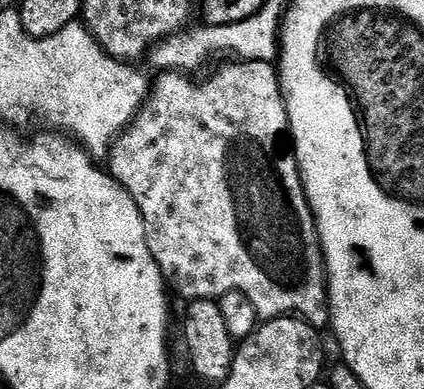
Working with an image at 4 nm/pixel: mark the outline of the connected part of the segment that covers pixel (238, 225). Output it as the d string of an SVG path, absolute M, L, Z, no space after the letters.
M234 62L222 68L211 80L203 82L199 88L193 88L188 81L176 73L170 72L159 78L149 89L148 95L138 115L122 135L110 145L108 171L114 181L126 191L131 202L138 208L146 230L146 245L152 258L158 264L163 277L185 299L190 302L203 300L217 301L229 292L239 292L255 308L259 317L274 320L278 316L301 318L311 325L325 325L328 320L324 305L327 303L326 277L322 250L318 242L318 233L314 226L314 217L310 215L310 205L302 190L302 178L298 163L294 160L291 145L288 143L290 123L286 114L286 105L282 101L282 91L278 86L276 72L269 63Z

